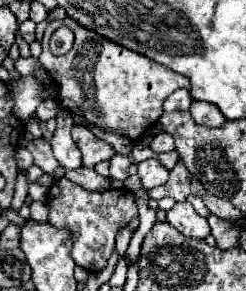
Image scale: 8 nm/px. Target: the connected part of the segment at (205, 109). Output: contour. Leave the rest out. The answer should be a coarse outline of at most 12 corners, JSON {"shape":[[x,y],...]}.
{"shape":[[194,100],[192,118],[208,128],[226,122],[224,114],[212,102]]}

